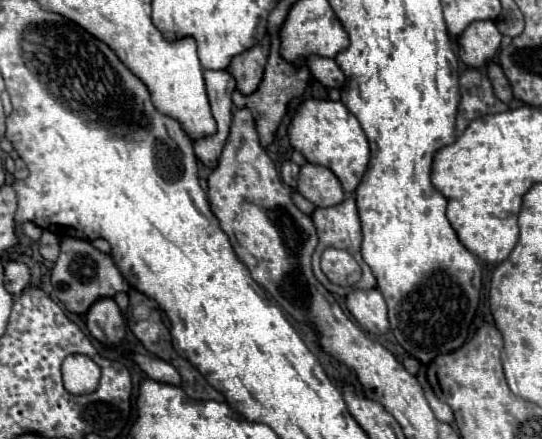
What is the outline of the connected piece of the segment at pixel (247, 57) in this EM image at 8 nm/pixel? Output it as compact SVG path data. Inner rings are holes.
M255 45L253 49L237 55L227 69L237 81L237 91L241 91L243 95L251 95L253 91L257 91L263 79L265 63L267 63L267 51L261 45Z

